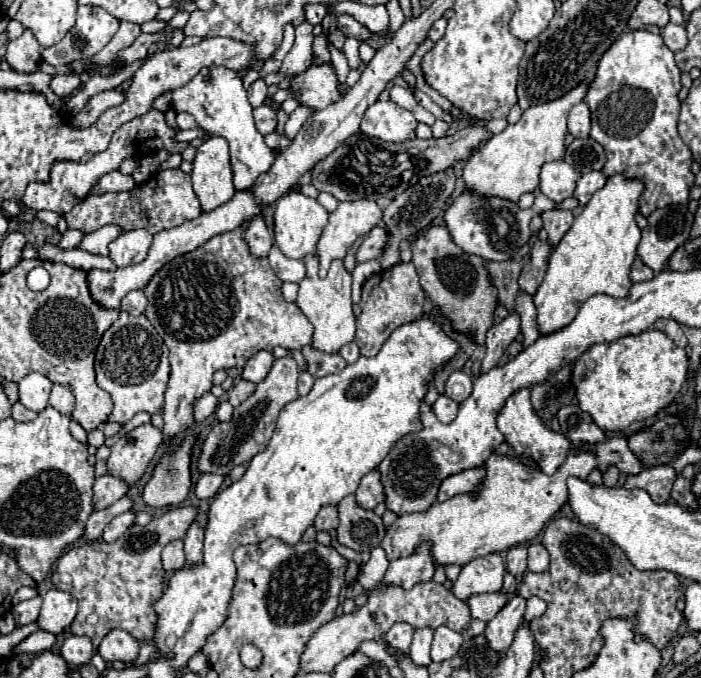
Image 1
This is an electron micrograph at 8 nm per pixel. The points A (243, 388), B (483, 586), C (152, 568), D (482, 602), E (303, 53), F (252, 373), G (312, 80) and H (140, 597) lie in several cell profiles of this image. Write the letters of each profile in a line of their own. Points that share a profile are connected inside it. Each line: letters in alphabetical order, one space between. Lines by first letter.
A
B
C H
D
E
F
G

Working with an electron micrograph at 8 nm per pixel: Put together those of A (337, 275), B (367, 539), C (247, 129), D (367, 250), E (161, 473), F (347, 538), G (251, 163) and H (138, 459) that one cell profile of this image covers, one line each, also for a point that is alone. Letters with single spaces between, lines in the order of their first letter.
A
B F
C G
D
E
H

